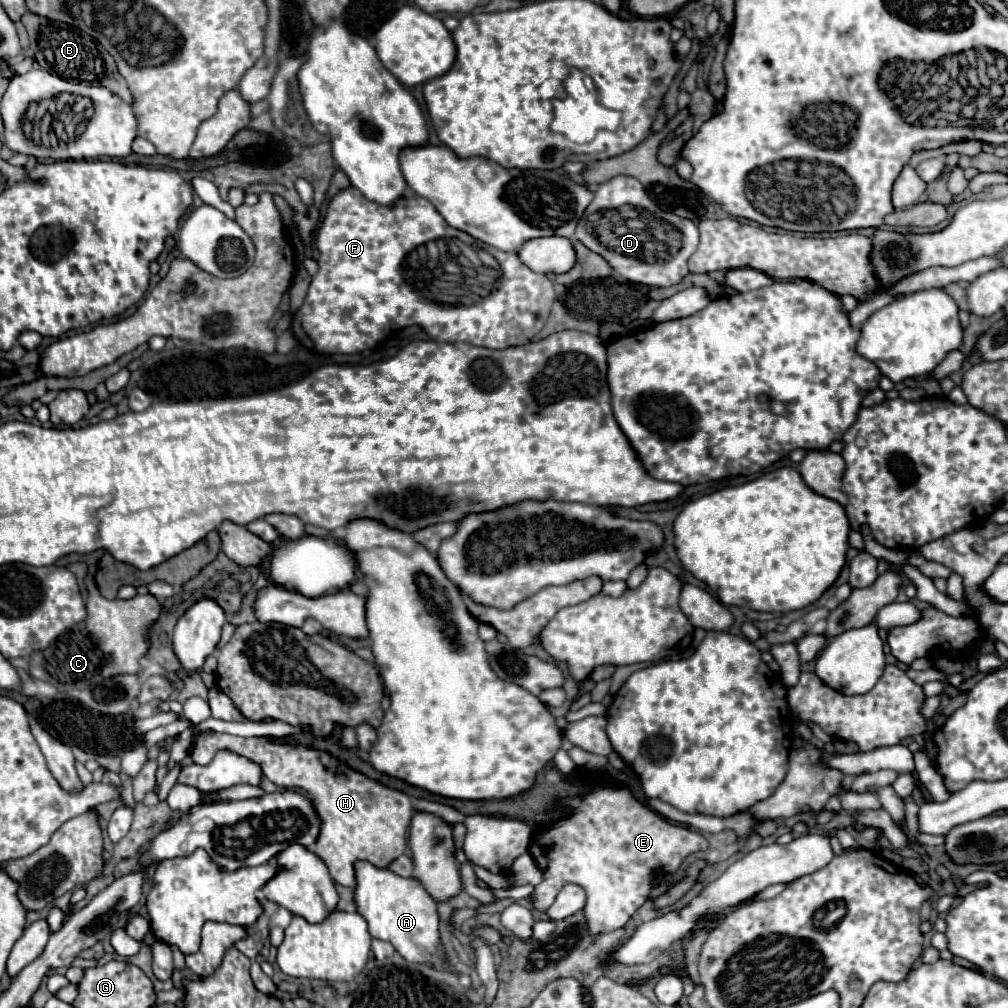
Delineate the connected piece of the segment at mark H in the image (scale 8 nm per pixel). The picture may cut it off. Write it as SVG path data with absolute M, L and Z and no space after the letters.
M199 732L193 740L191 758L195 764L209 764L219 750L231 750L261 764L263 774L287 790L305 790L307 798L317 806L321 818L321 834L313 844L313 852L327 864L331 878L347 888L355 886L355 860L369 860L375 866L387 866L407 846L407 828L413 818L411 798L405 792L387 788L365 774L349 768L329 752L303 744L275 742L273 738L241 738L221 732Z

